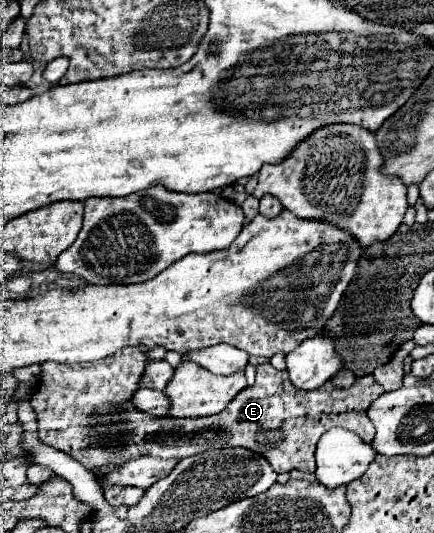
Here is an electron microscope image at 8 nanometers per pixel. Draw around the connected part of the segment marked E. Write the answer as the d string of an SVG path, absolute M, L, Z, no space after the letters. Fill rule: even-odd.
M126 347L118 353L92 363L84 364L60 364L54 361L42 363L42 375L36 391L32 393L30 405L34 407L38 415L38 435L44 443L64 451L66 455L74 457L78 463L82 463L88 469L110 469L120 467L130 459L152 455L152 457L178 457L184 459L188 455L204 453L206 449L220 449L220 447L246 447L250 451L260 453L268 459L268 463L274 467L276 473L298 469L302 473L314 473L316 461L314 451L318 439L332 427L344 427L360 435L364 443L372 443L374 439L374 425L368 419L366 411L378 399L384 395L384 387L374 381L372 375L356 377L350 389L338 389L332 385L332 381L326 381L322 387L314 391L304 391L292 385L286 371L276 371L270 363L256 365L256 385L250 389L244 389L234 397L230 405L218 417L200 417L200 419L182 419L174 421L170 417L150 417L146 413L138 413L134 405L130 405L130 393L138 389L138 381L146 367L146 355L140 349Z

